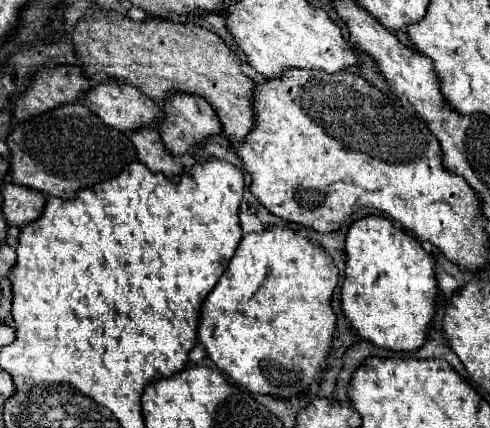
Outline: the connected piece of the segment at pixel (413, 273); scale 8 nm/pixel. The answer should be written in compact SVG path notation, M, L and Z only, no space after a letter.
M366 215L354 221L346 233L346 275L342 285L340 305L352 327L360 337L392 351L414 351L426 339L428 323L434 317L434 301L438 295L434 279L434 259L422 249L416 239L396 229L390 219L380 215Z

